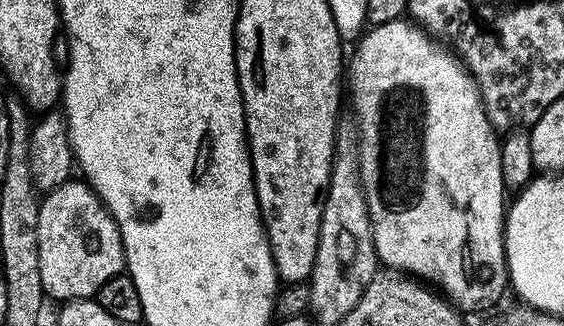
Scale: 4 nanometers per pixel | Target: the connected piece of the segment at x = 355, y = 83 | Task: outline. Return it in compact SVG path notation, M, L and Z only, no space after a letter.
M404 18L384 23L366 30L356 44L353 64L347 67L347 91L353 94L353 111L357 114L357 161L361 180L361 192L365 194L365 205L369 210L369 225L373 233L373 249L378 260L381 259L393 273L404 273L416 277L426 284L439 289L440 294L458 308L481 307L493 299L493 294L506 282L505 270L505 217L507 214L507 190L500 169L499 135L489 124L485 107L481 103L481 90L477 82L465 69L464 63L452 50L434 41L424 30L418 29Z

